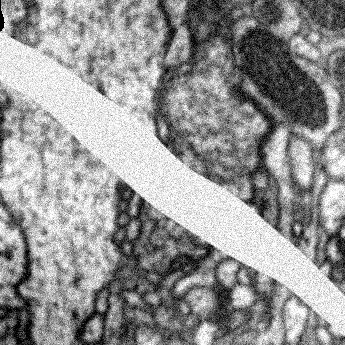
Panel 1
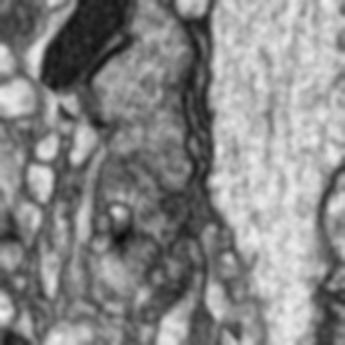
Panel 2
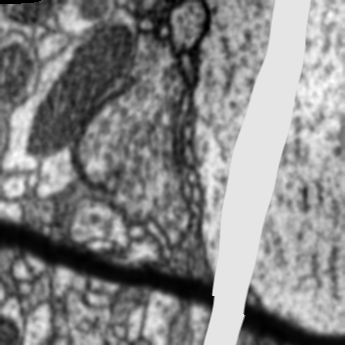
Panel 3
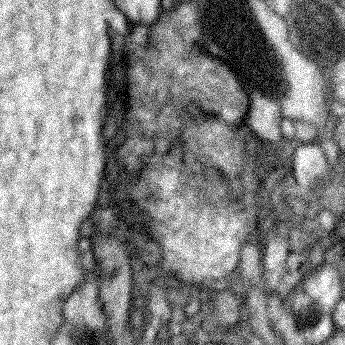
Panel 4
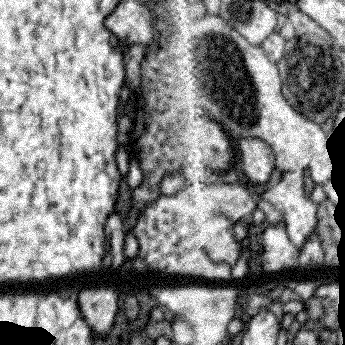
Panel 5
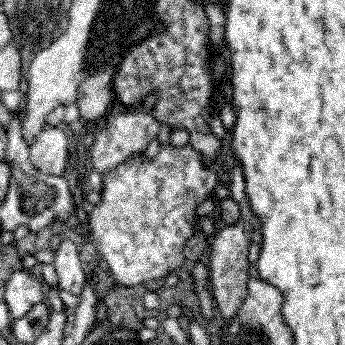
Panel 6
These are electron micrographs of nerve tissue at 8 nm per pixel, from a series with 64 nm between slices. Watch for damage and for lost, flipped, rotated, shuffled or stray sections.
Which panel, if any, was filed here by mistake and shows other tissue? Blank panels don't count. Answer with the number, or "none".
none

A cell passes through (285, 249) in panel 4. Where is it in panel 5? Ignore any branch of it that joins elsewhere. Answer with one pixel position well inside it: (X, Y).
(259, 341)

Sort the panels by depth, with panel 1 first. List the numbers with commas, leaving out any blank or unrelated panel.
1, 2, 3, 4, 6, 5

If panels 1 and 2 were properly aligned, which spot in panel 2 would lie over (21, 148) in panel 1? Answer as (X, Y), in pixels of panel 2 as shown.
(325, 114)

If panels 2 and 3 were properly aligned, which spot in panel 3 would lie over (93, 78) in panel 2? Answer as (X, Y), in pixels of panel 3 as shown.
(87, 130)

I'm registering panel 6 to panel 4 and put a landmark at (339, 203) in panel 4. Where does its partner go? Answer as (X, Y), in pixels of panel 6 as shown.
(22, 188)

